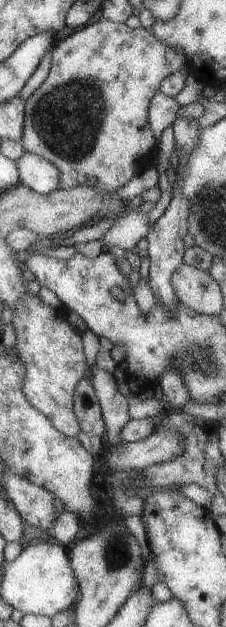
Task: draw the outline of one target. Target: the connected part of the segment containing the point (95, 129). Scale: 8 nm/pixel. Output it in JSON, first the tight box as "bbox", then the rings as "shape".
{"bbox":[21,18,191,194],"shape":[[[104,18],[92,20],[51,49],[53,56],[49,76],[25,100],[25,126],[21,138],[24,150],[54,164],[60,172],[58,189],[90,186],[104,194],[115,192],[150,162],[155,162],[154,159],[149,161],[158,151],[158,141],[148,126],[150,101],[160,90],[162,80],[176,72],[189,73],[187,64],[191,59],[162,44],[144,27],[131,29],[125,23]]]}

